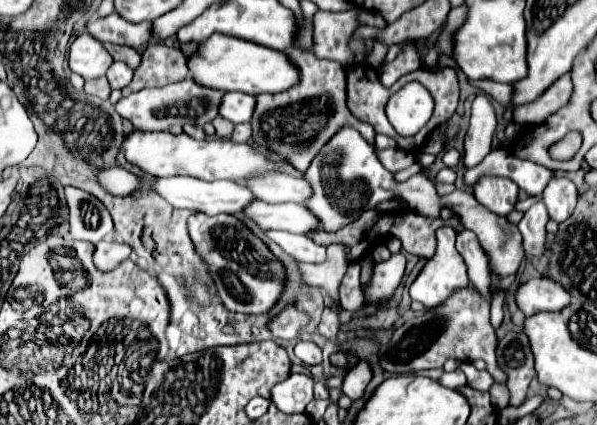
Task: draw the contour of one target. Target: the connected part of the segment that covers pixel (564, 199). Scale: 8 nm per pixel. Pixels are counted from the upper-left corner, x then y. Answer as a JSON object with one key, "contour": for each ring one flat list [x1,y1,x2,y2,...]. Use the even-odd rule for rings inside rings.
{"contour":[[553,177,553,181,549,181,549,185,545,187,541,199,545,201,547,205,547,211,549,211,549,217,555,219,557,223,565,221,565,217,569,217,577,205,577,189,573,185,571,179,567,177]]}

